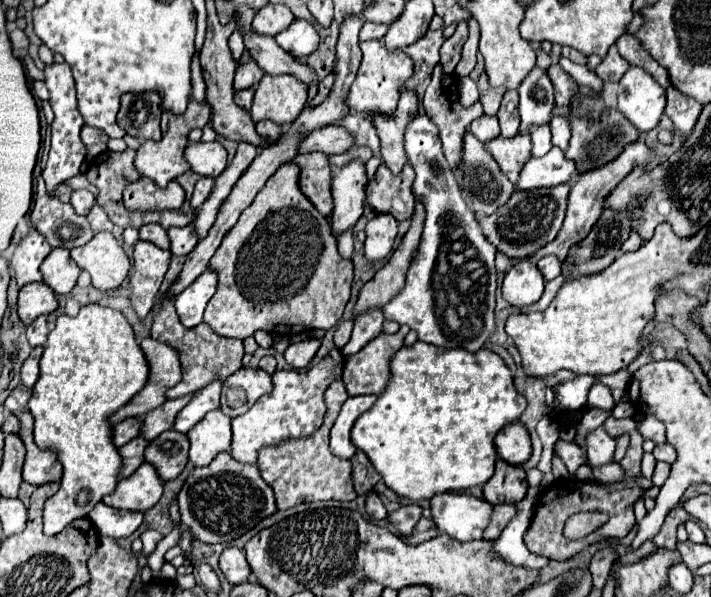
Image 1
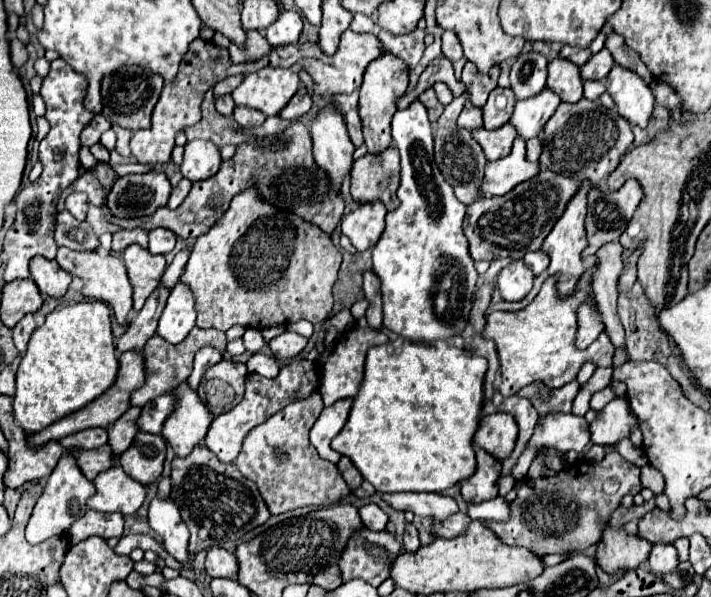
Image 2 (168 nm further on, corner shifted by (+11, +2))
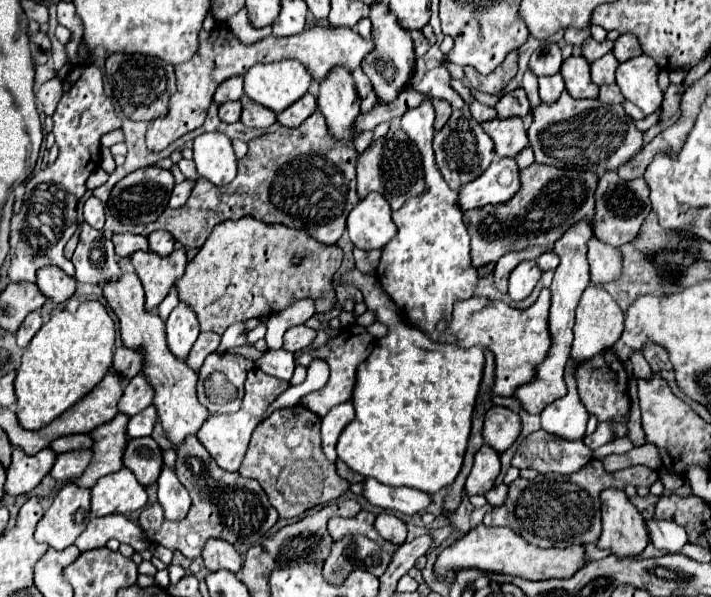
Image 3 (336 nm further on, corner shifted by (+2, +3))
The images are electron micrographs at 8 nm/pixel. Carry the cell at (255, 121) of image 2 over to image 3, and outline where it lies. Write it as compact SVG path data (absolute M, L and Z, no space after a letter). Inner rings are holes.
M246 95L240 101L242 101L242 117L240 117L240 121L246 127L270 127L276 121L276 113L266 109L264 105L258 105L258 103L250 101Z

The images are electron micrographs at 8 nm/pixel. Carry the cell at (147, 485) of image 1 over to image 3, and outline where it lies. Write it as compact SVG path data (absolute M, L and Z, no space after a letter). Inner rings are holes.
M120 469L116 473L104 475L92 487L92 517L104 517L112 513L128 515L146 505L148 495L144 485L138 483L130 469Z

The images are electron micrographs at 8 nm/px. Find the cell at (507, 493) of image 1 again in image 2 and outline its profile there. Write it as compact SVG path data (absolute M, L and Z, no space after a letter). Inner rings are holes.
M477 450L475 458L477 458L475 474L461 482L463 500L473 504L497 496L497 478L501 472L501 462L487 454L485 450Z

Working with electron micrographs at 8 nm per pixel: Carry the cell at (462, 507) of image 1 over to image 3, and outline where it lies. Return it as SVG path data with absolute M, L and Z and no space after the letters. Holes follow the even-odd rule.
M374 479L364 481L364 497L378 507L396 509L404 515L416 515L418 511L426 509L432 503L432 497L428 493L422 493L418 489L406 489L406 487L394 489Z

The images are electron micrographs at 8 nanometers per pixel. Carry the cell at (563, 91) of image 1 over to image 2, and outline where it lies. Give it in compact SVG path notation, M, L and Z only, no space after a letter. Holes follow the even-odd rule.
M557 58L549 62L549 78L547 86L559 94L563 102L577 102L583 98L583 80L579 76L577 66L565 58Z

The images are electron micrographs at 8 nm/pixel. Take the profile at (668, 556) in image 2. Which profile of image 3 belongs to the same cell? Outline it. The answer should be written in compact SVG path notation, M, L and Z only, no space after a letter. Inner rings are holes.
M646 521L648 525L648 531L650 531L650 541L656 549L662 549L664 553L668 555L674 555L678 553L686 543L688 543L688 537L686 537L686 531L676 525L674 521Z

